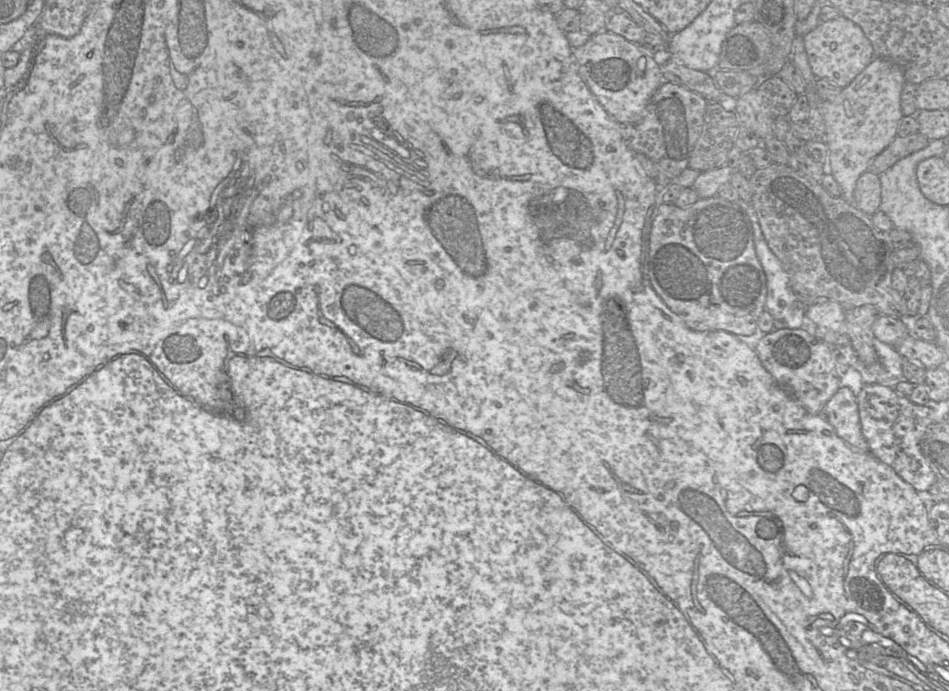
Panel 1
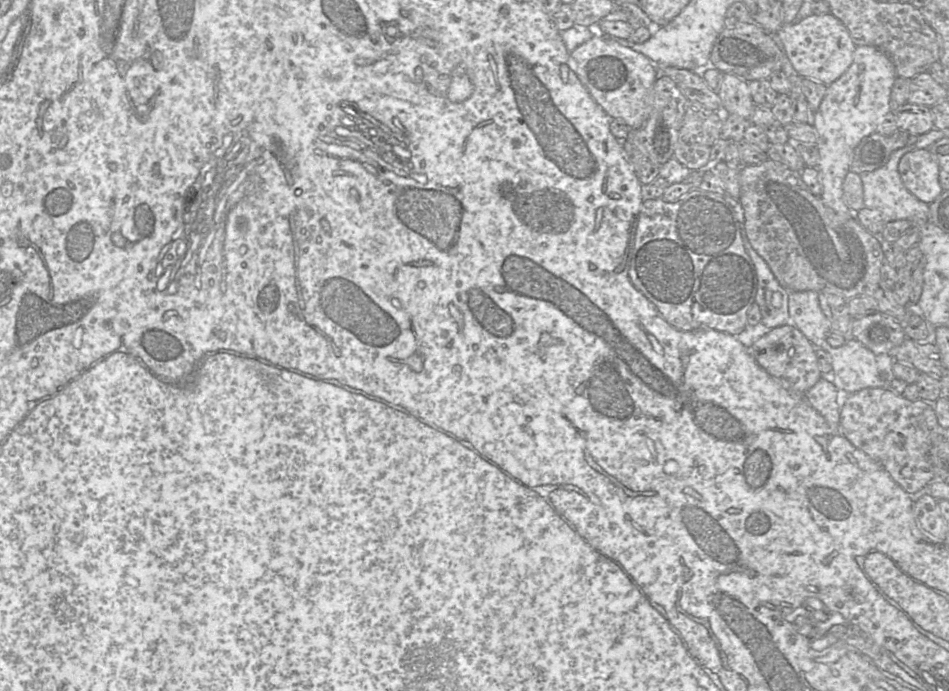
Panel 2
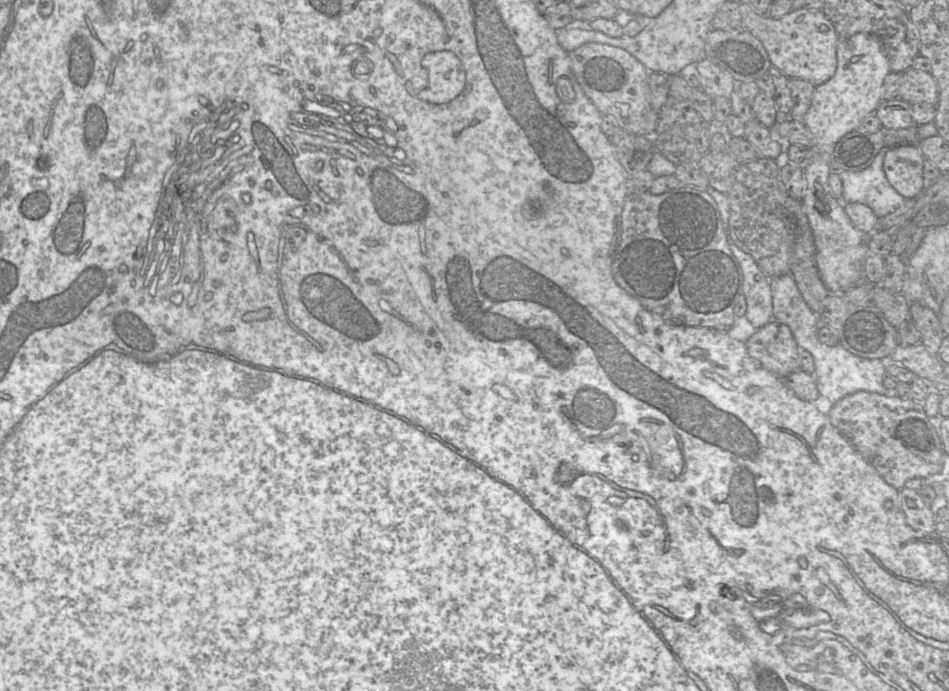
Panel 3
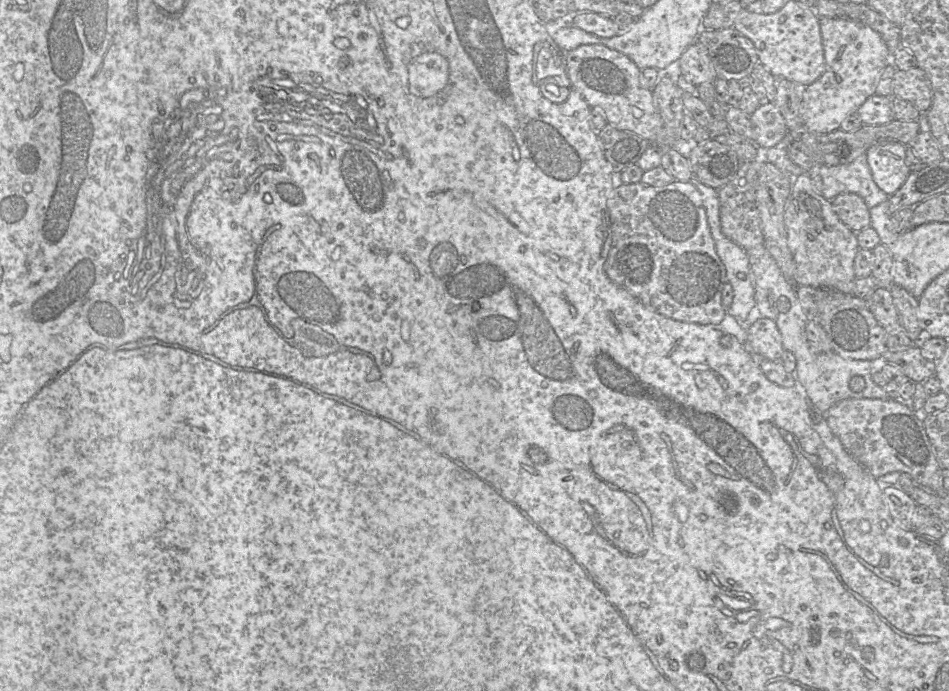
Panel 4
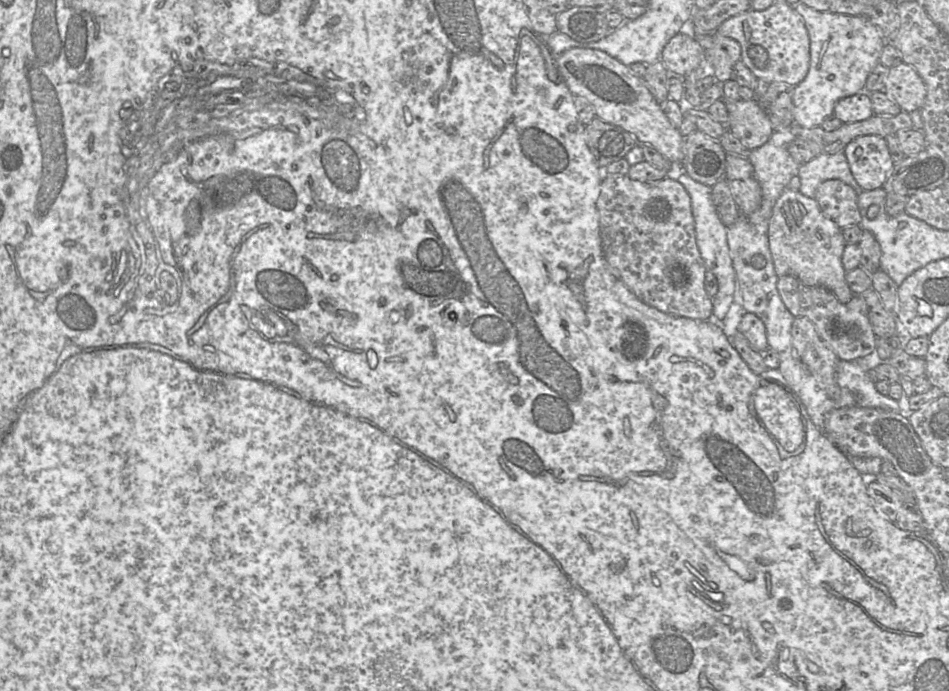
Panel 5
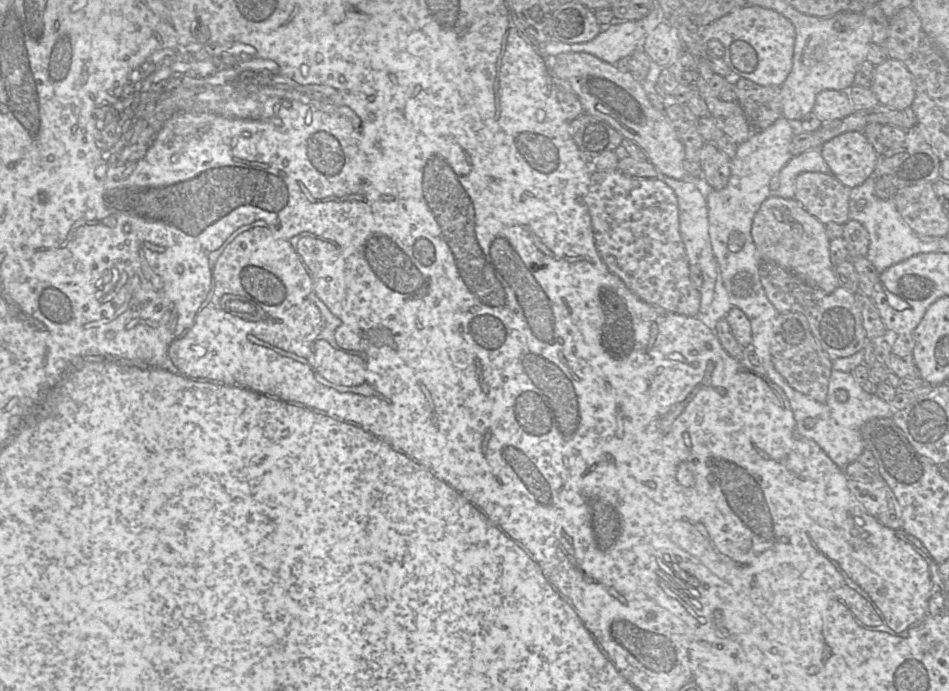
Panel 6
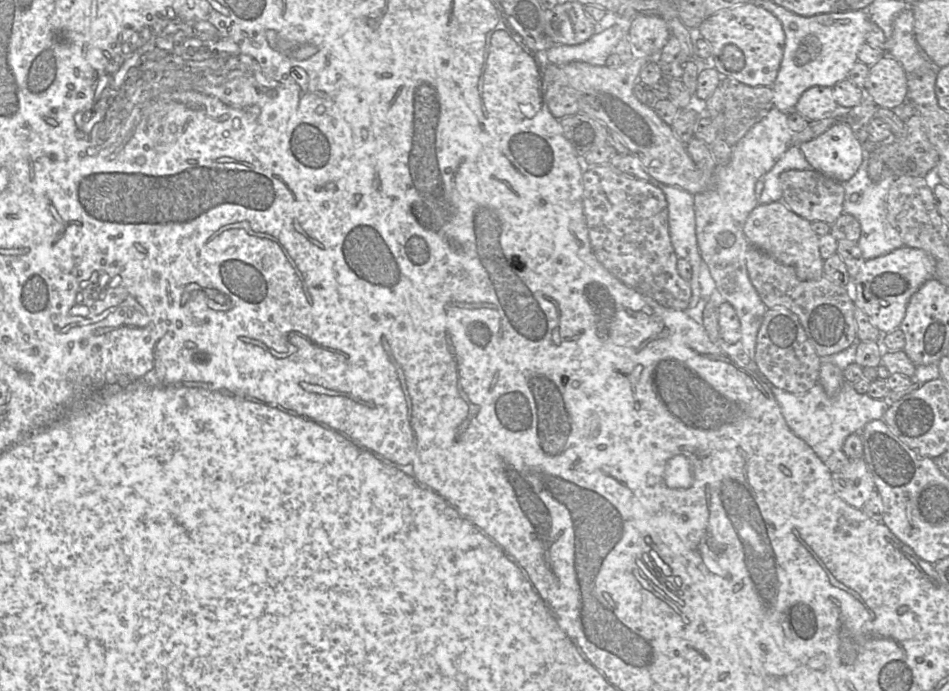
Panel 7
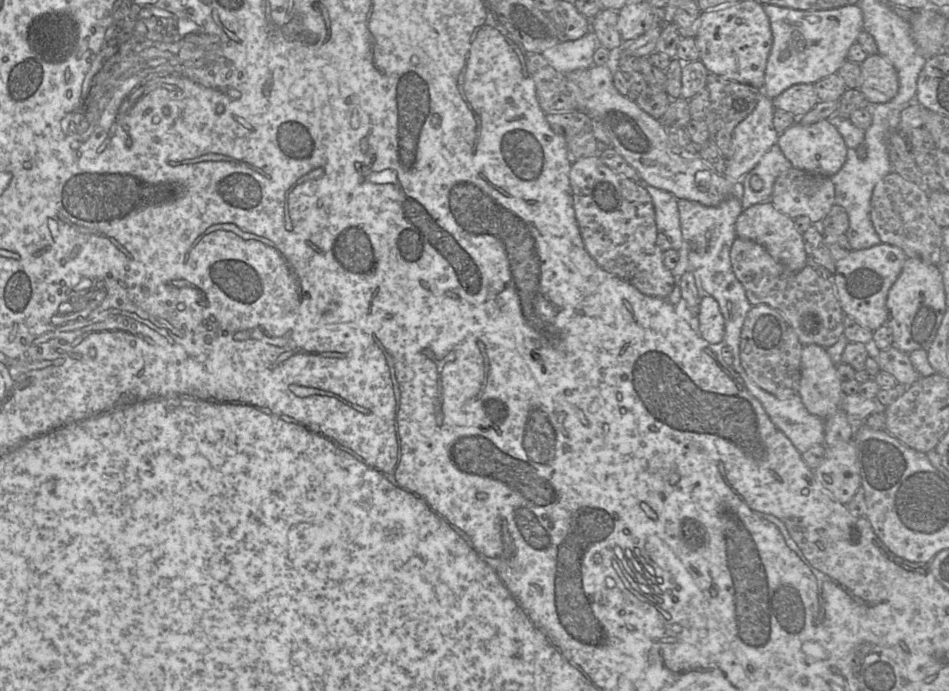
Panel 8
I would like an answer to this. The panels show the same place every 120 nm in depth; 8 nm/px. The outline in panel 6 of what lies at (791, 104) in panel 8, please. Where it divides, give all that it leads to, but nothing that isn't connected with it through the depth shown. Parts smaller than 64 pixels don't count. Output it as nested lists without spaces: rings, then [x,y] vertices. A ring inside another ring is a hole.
[[[824,90],[815,100],[812,113],[823,123],[845,118],[855,112],[847,94],[839,90]]]

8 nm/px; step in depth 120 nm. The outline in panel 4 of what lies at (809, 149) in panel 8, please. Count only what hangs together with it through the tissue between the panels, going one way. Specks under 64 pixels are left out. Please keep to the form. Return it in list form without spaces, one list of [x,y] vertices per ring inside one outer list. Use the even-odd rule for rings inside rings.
[[[880,141],[865,155],[876,185],[889,196],[896,193],[910,173],[905,164],[906,145],[898,141]]]

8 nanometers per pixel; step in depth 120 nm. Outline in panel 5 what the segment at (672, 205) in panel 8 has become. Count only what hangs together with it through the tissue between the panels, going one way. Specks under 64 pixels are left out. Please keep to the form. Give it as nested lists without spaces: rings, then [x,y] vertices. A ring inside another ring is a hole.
[[[674,171],[668,177],[682,184],[690,196],[697,246],[707,270],[712,272],[718,281],[718,291],[713,297],[713,316],[723,320],[734,301],[736,289],[736,275],[727,243],[727,227],[717,215],[711,197],[711,187],[695,181],[683,171]]]

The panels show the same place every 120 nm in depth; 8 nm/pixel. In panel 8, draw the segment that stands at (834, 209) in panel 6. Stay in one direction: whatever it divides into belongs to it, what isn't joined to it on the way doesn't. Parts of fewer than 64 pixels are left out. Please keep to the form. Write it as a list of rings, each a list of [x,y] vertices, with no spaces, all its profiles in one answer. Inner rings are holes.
[[[792,166],[775,180],[770,202],[792,219],[808,217],[812,224],[820,224],[835,204],[835,186],[830,177],[808,173]]]

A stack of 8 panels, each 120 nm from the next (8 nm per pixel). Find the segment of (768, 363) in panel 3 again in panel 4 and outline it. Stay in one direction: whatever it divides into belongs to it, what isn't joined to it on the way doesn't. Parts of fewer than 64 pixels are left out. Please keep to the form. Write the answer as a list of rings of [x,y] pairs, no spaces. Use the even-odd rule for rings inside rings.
[[[759,318],[746,330],[746,342],[759,356],[779,362],[784,347],[781,334],[772,319]]]

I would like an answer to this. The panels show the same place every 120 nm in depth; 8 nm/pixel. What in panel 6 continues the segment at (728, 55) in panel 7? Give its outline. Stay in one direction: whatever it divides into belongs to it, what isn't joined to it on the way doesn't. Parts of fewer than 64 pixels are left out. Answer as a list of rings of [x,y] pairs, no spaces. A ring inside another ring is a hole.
[[[747,4],[701,28],[701,38],[705,44],[712,39],[720,41],[725,49],[722,59],[729,69],[756,84],[781,86],[792,69],[795,28],[775,10]]]

